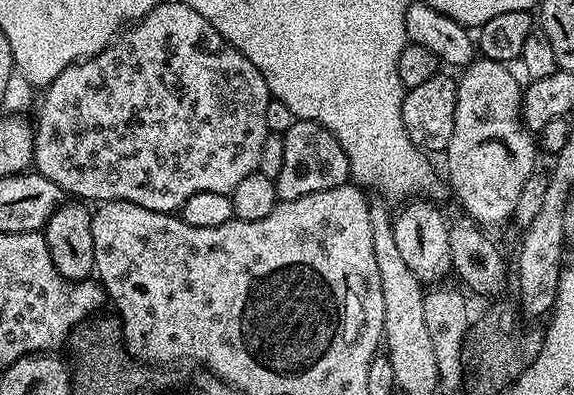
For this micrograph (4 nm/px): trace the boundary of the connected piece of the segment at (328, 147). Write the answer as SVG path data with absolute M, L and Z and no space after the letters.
M294 119L283 135L283 170L276 178L278 201L319 194L319 190L331 190L350 179L347 154L331 130L310 120Z

